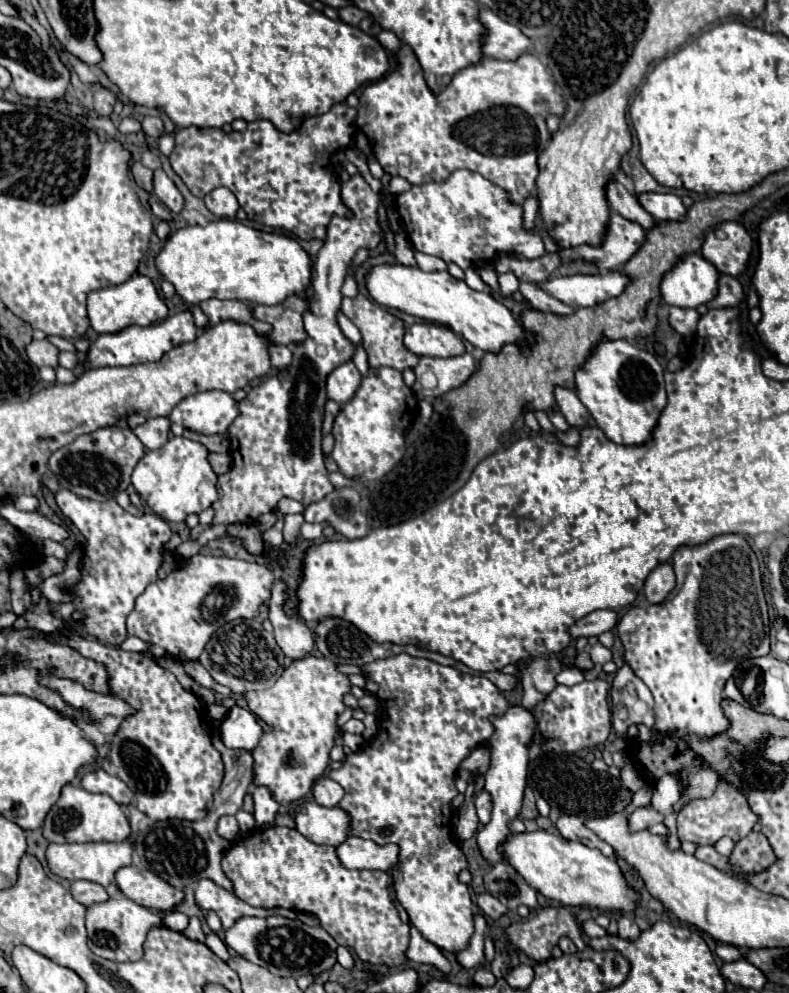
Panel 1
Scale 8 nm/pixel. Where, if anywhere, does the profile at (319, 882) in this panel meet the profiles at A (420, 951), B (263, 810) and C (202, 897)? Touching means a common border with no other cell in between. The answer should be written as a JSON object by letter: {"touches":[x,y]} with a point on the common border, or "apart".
{"A":{"touches":[408,945]},"B":{"touches":[264,828]},"C":{"touches":[245,901]}}

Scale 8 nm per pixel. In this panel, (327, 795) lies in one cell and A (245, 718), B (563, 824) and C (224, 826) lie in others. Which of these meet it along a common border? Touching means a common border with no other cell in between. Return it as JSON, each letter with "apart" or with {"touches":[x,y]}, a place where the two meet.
{"A":"apart","B":"apart","C":"apart"}

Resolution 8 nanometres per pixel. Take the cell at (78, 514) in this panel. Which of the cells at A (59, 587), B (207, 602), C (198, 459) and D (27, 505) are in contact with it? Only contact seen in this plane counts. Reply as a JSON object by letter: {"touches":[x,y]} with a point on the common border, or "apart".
{"A":{"touches":[77,582]},"B":{"touches":[134,605]},"C":{"touches":[160,517]},"D":"apart"}

